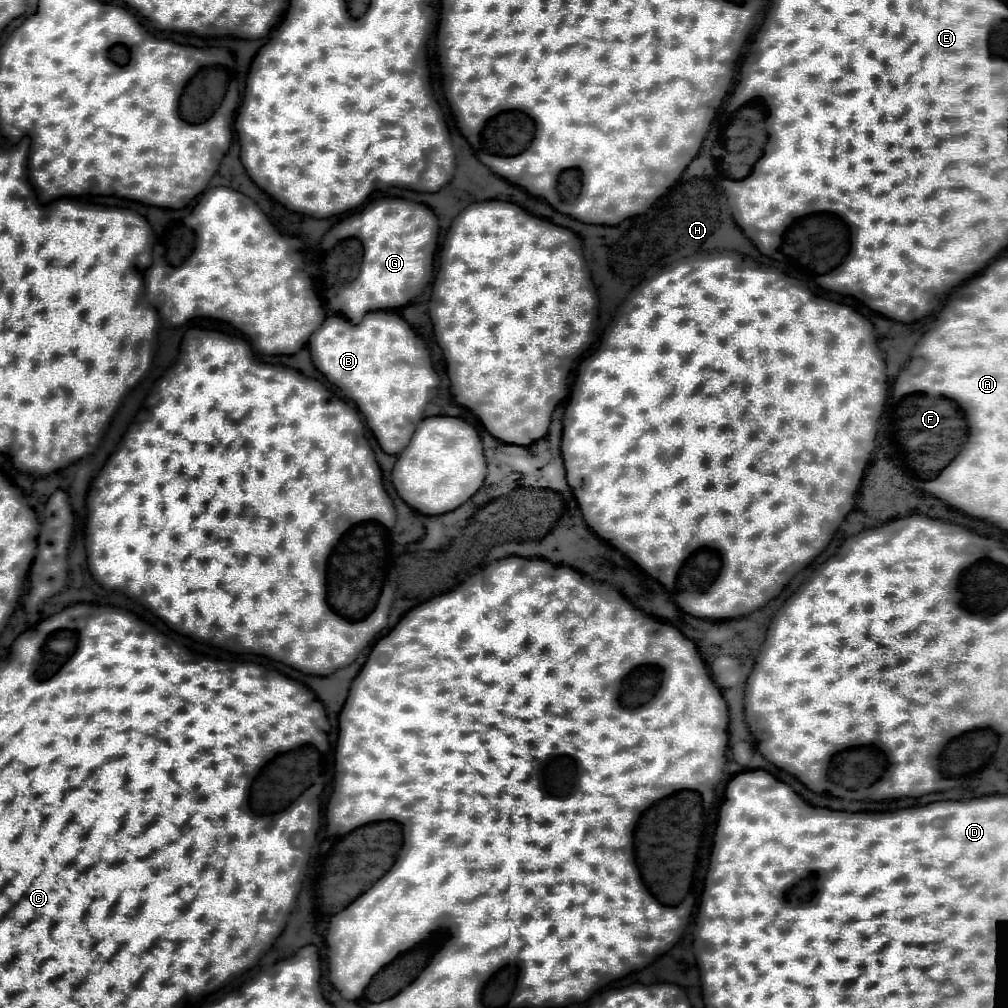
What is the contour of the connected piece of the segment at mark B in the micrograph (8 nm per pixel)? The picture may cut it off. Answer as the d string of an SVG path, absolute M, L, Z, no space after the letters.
M369 312L359 326L349 324L343 316L327 316L321 328L309 338L309 350L313 366L357 404L381 450L385 454L399 454L407 446L415 426L421 422L421 414L429 402L431 390L439 384L439 376L431 368L429 350L425 348L423 340L415 336L411 326L395 312Z

